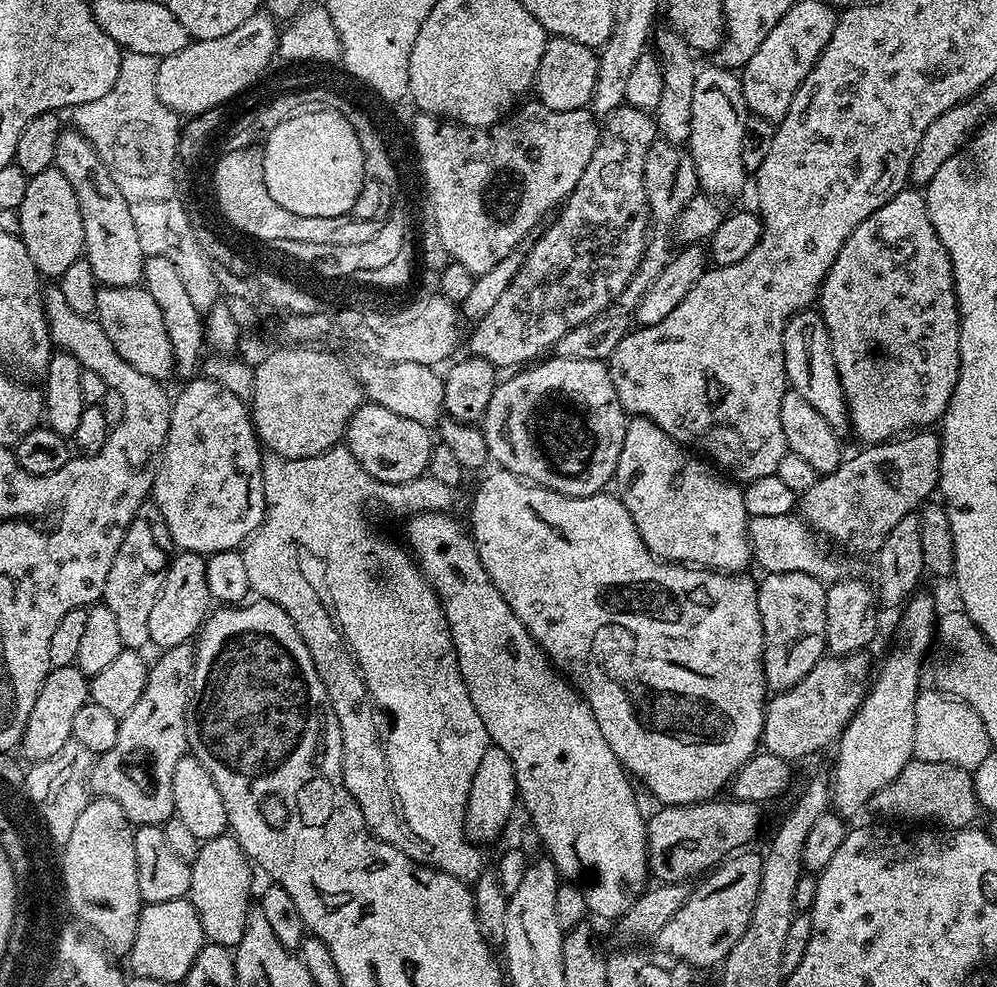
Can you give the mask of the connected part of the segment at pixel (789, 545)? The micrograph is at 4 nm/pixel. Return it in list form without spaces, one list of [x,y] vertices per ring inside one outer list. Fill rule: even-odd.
[[[778,514],[775,518],[753,516],[748,521],[748,538],[752,542],[755,563],[760,563],[764,567],[765,573],[801,572],[825,582],[849,575],[843,558],[839,556],[841,553],[833,550],[827,543],[821,542],[816,533],[804,523],[799,515]],[[831,550],[837,553],[831,552]]]

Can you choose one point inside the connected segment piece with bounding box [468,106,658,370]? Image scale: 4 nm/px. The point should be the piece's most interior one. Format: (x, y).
(582, 264)

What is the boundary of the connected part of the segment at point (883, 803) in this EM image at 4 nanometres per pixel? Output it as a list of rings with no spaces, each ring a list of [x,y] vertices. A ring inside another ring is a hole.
[[[915,758],[897,778],[871,796],[868,808],[886,820],[929,822],[944,828],[969,827],[980,812],[969,769],[954,763],[926,762]]]

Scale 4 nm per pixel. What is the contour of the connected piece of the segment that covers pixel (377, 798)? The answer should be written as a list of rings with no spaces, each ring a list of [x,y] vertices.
[[[337,446],[317,456],[307,456],[297,460],[284,460],[280,456],[268,454],[261,459],[260,465],[264,487],[264,521],[260,523],[260,529],[252,533],[243,545],[246,575],[250,577],[252,592],[259,599],[274,602],[282,606],[282,610],[286,610],[298,634],[302,634],[302,642],[306,642],[310,658],[314,658],[314,666],[318,670],[320,681],[326,686],[326,694],[330,698],[332,709],[342,730],[342,774],[346,790],[352,795],[354,802],[358,802],[366,826],[377,838],[393,844],[395,848],[405,852],[411,860],[417,860],[420,864],[426,864],[446,874],[454,874],[454,878],[465,882],[476,881],[486,870],[486,864],[483,854],[480,853],[483,851],[469,840],[464,832],[464,811],[468,806],[468,795],[472,779],[478,770],[478,762],[482,760],[485,750],[490,747],[488,731],[486,726],[482,726],[482,718],[478,718],[478,710],[474,710],[474,702],[470,702],[470,694],[466,690],[466,682],[458,666],[452,635],[440,599],[436,597],[436,591],[417,568],[415,559],[403,547],[396,548],[394,541],[368,532],[368,520],[364,517],[368,504],[385,504],[392,512],[408,512],[407,514],[416,514],[422,509],[448,510],[451,509],[453,489],[442,486],[442,482],[438,482],[438,478],[430,474],[401,484],[384,484],[381,480],[375,480],[370,474],[366,474],[366,470],[362,470],[362,466],[344,446]]]

